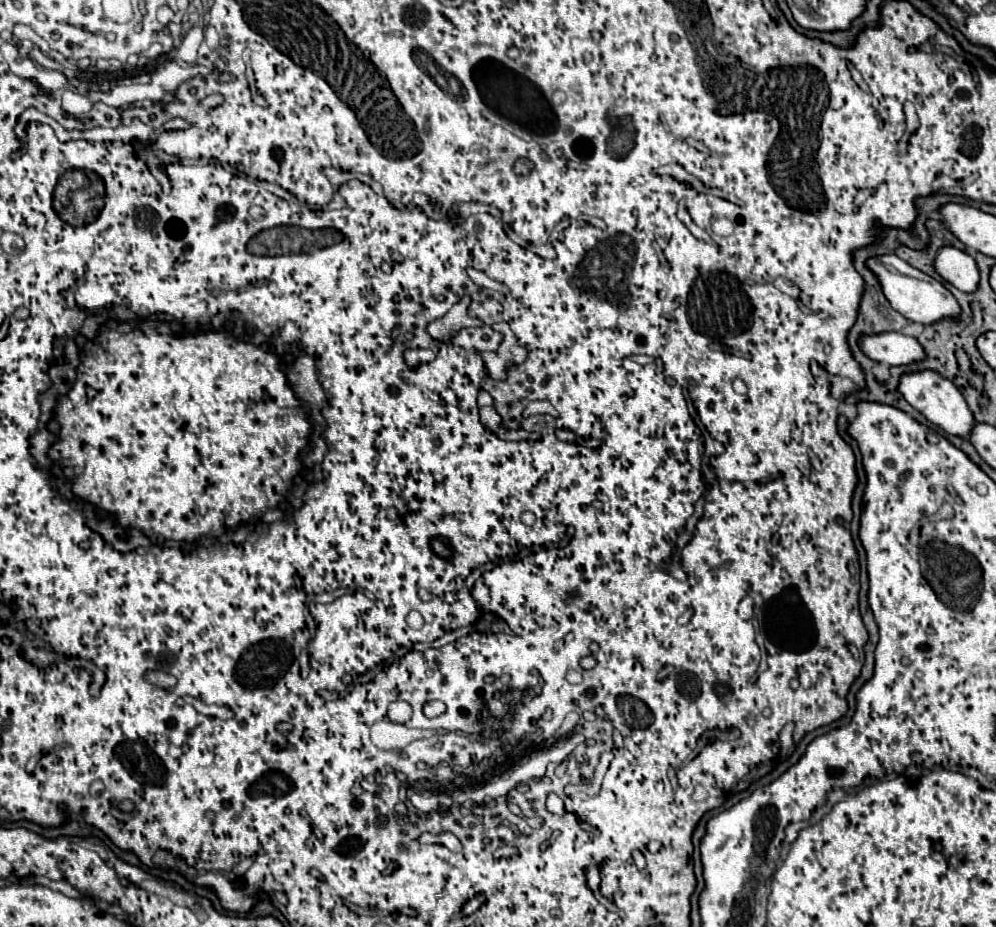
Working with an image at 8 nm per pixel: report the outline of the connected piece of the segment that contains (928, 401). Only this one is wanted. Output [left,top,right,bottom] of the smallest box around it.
[899,371,975,439]

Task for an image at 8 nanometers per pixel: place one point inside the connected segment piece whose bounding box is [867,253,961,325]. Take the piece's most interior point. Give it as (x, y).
(920, 298)

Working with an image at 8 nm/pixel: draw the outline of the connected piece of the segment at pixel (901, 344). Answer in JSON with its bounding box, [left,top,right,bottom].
[861,333,925,365]

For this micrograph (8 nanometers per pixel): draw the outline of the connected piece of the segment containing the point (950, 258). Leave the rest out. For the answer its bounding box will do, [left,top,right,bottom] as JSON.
[935,247,979,293]

